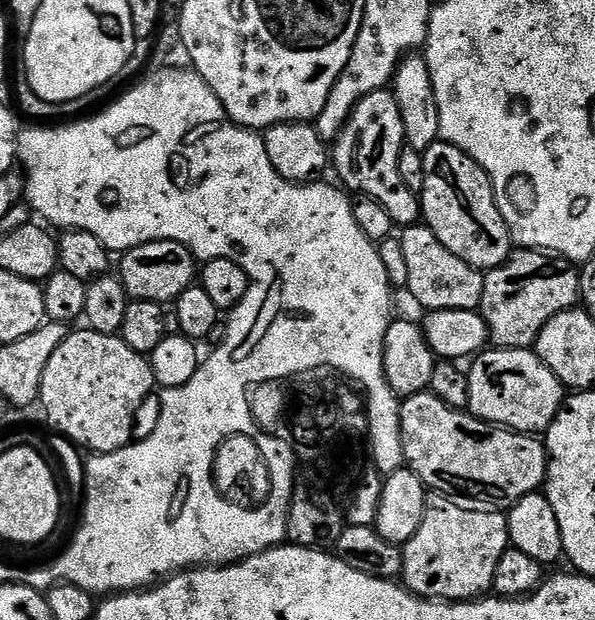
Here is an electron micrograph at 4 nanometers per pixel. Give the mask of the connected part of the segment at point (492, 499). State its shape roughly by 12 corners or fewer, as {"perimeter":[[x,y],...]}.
{"perimeter":[[426,390],[401,400],[426,489],[505,512],[544,485],[536,435]]}

